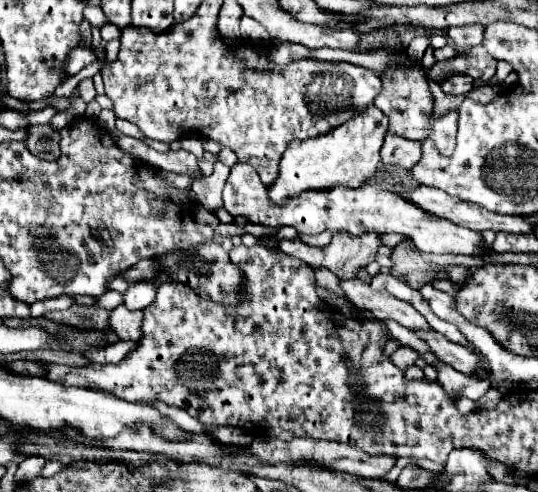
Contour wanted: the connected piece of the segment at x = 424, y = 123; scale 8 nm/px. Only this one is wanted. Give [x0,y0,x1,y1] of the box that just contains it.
[375,62,457,156]

